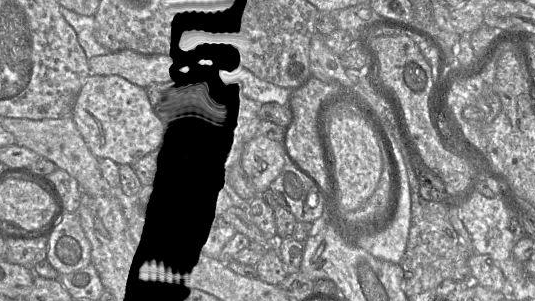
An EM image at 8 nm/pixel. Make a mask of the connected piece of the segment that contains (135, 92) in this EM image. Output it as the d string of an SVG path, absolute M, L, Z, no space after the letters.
M90 75L77 96L72 117L92 154L99 160L109 158L118 165L133 164L142 155L155 149L167 126L155 110L146 88L120 75Z

